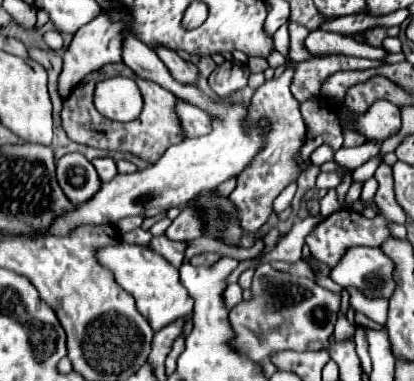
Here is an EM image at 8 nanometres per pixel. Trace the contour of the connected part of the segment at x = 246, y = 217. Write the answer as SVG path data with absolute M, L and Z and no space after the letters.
M285 69L279 77L273 77L271 81L261 85L251 99L251 107L249 107L251 117L255 117L255 119L267 117L271 121L271 131L265 137L267 145L263 147L263 153L259 153L253 159L253 163L243 171L243 175L239 175L237 187L229 195L231 203L235 205L235 209L239 213L241 229L251 231L251 233L255 233L257 229L261 229L267 223L267 219L273 211L275 197L287 185L291 185L291 181L297 181L297 177L301 175L299 165L293 157L303 147L305 123L299 113L299 101L295 101L295 97L289 91L291 79L293 79L293 69Z

